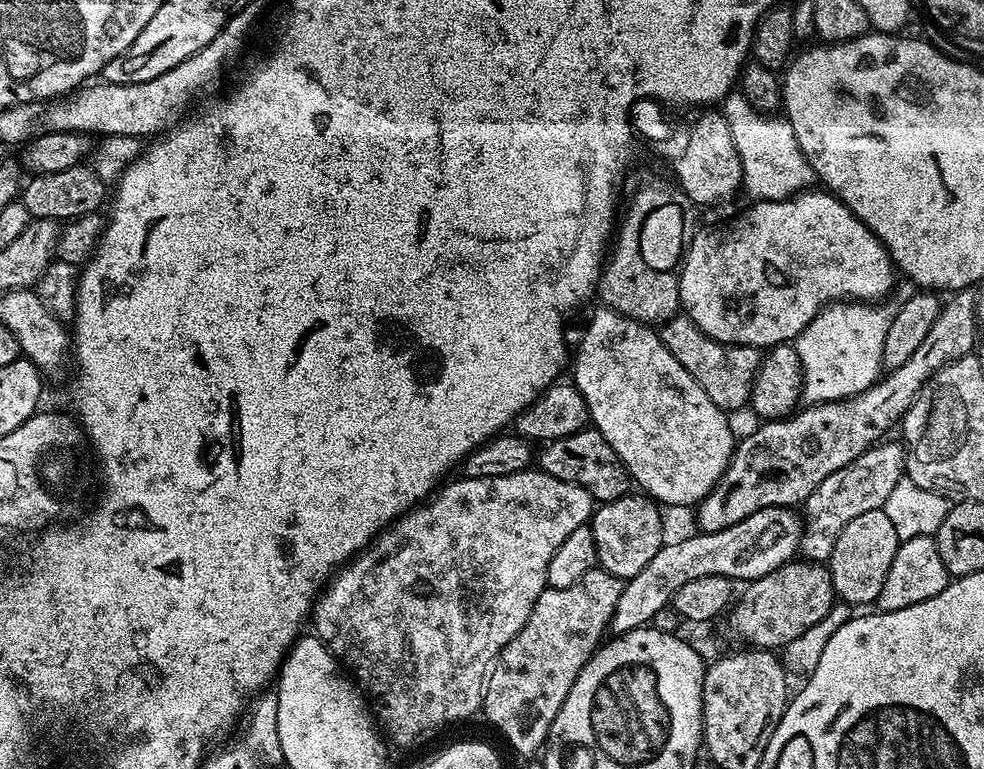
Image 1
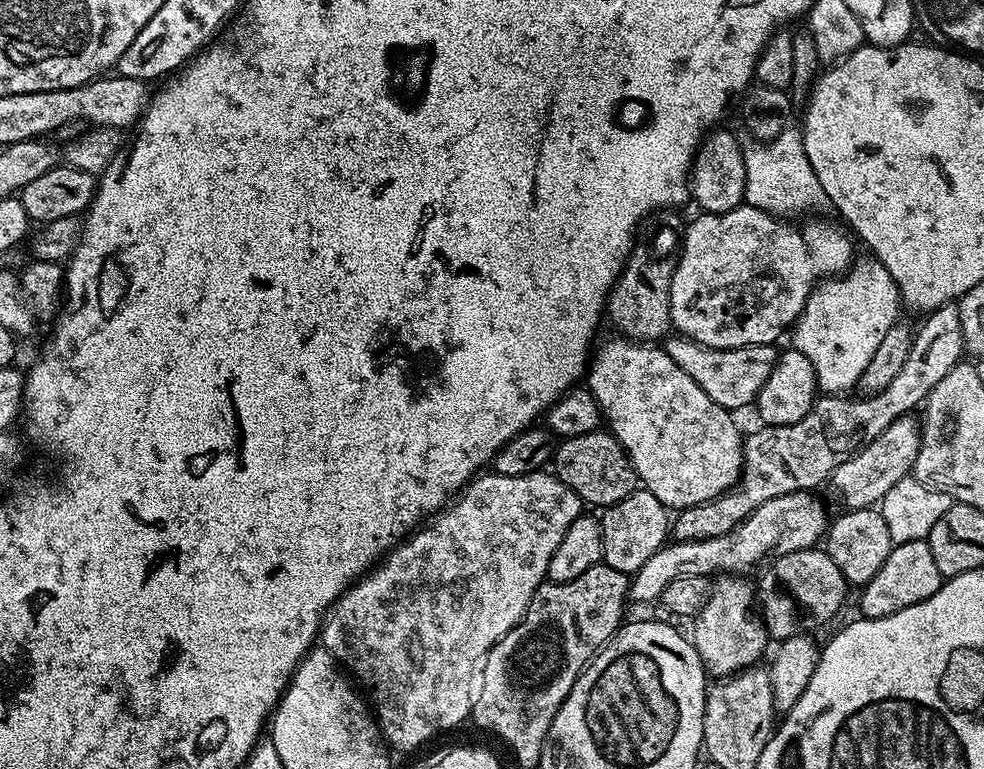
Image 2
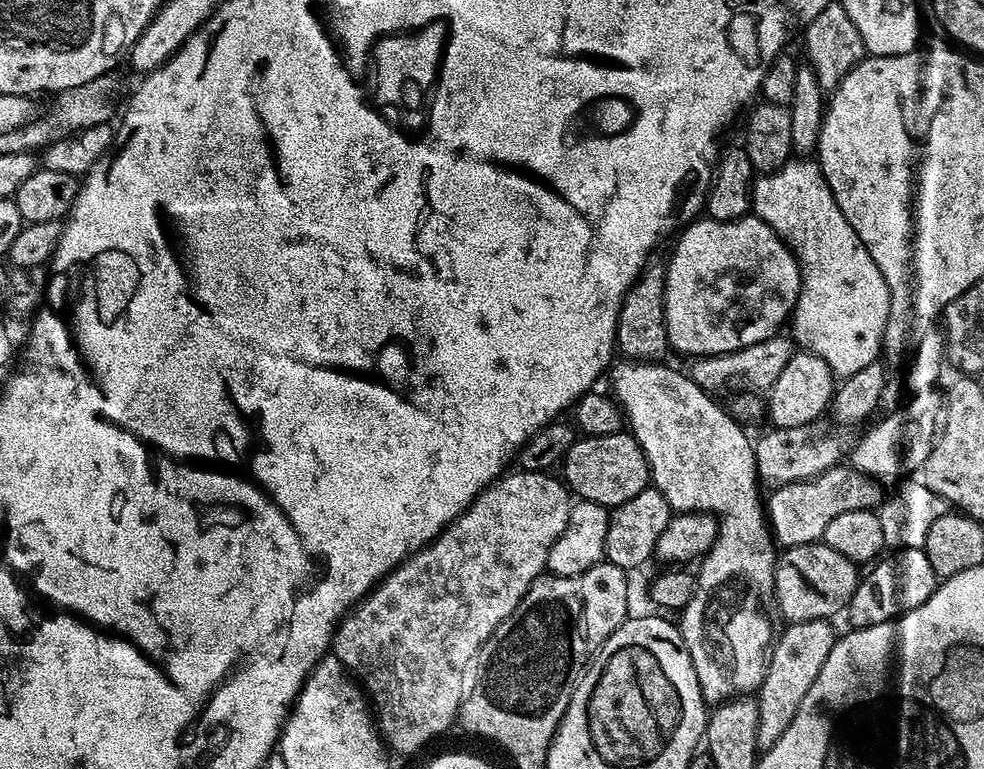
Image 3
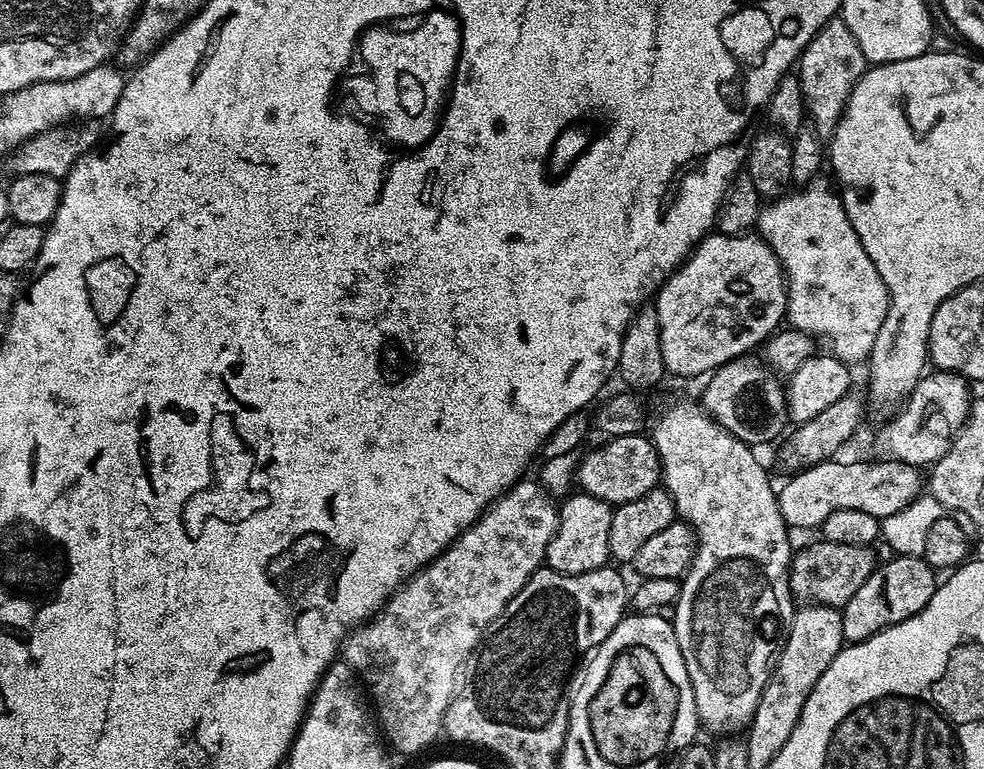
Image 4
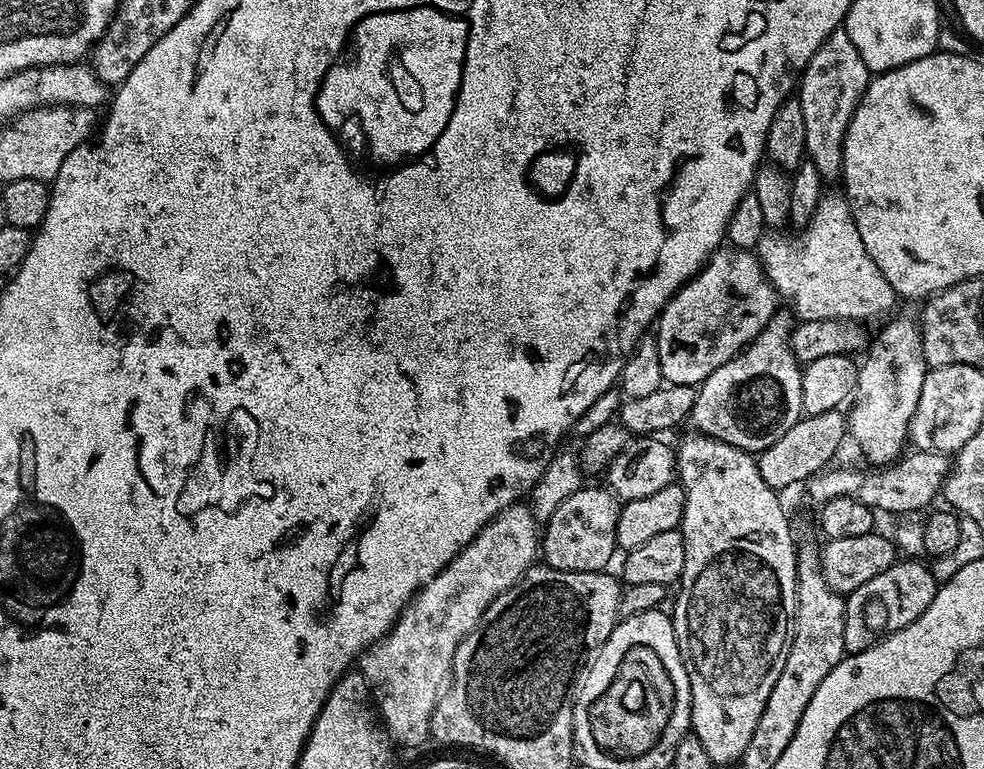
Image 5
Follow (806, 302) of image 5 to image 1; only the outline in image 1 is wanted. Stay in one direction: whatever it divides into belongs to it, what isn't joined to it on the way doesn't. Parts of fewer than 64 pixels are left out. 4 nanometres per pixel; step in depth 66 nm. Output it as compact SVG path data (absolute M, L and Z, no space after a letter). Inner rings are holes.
M733 90L724 97L722 111L742 162L743 191L748 191L753 201L787 200L789 196L813 187L812 167L810 162L806 162L798 146L798 138L794 138L794 126L790 126L788 119L780 114L757 112L739 90ZM837 302L829 304L821 308L819 314L817 314L816 317L808 323L806 330L802 330L798 333L794 341L794 347L798 354L798 358L800 359L802 374L804 375L802 396L808 404L826 404L831 400L846 400L849 396L856 396L860 392L865 392L871 384L875 384L877 380L881 379L882 369L884 368L884 343L886 342L886 330L890 330L893 309L891 307L880 307L884 306L873 306L868 302Z

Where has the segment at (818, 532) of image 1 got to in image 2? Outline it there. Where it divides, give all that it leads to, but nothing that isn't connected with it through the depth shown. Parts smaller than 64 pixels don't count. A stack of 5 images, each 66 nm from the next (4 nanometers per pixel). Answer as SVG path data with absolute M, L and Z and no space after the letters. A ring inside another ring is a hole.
M915 415L898 418L890 426L886 426L886 430L882 430L882 434L874 438L874 442L867 444L861 452L842 462L842 466L838 466L838 470L832 472L830 485L832 484L833 490L840 495L845 509L871 508L879 505L886 492L899 479L911 473L920 449L920 430L921 425Z

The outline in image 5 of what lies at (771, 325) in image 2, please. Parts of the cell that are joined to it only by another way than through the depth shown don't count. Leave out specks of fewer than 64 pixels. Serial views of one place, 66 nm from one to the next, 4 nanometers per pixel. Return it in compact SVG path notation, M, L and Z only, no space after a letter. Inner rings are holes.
M731 246L717 248L699 274L683 284L668 299L658 317L658 327L654 335L665 381L672 386L701 385L714 370L743 351L770 322L771 316L778 309L776 300L778 301L778 293L768 281L764 265L751 251Z

